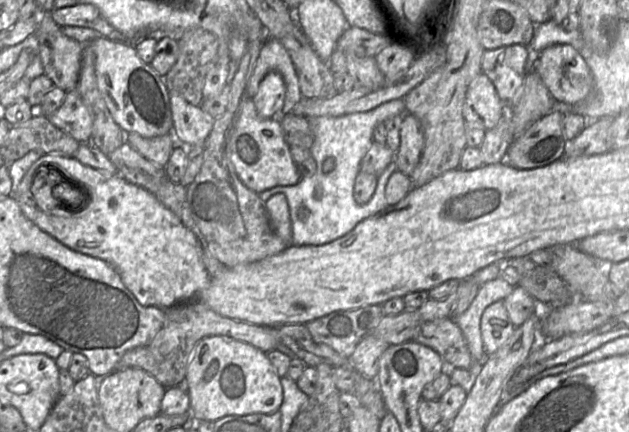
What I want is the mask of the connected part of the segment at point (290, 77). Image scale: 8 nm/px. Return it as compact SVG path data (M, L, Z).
M268 37L261 47L261 51L256 61L254 71L248 82L247 96L249 98L253 98L255 96L263 78L272 71L279 72L283 76L286 84L286 97L282 111L277 118L272 118L279 119L280 121L280 117L290 113L293 108L303 99L303 96L300 90L299 78L290 54L288 53L287 49L282 45L280 40Z

